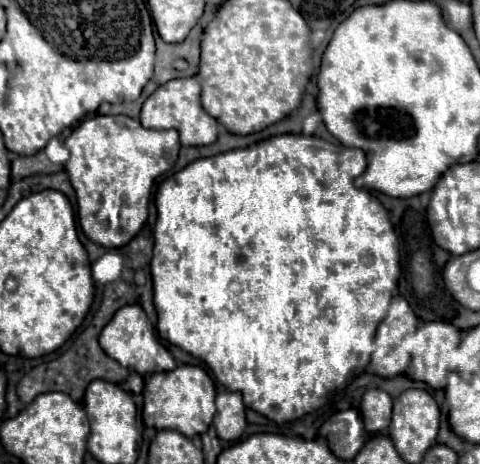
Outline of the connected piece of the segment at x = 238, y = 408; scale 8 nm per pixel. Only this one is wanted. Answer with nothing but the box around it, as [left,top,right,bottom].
[214,392,246,440]

